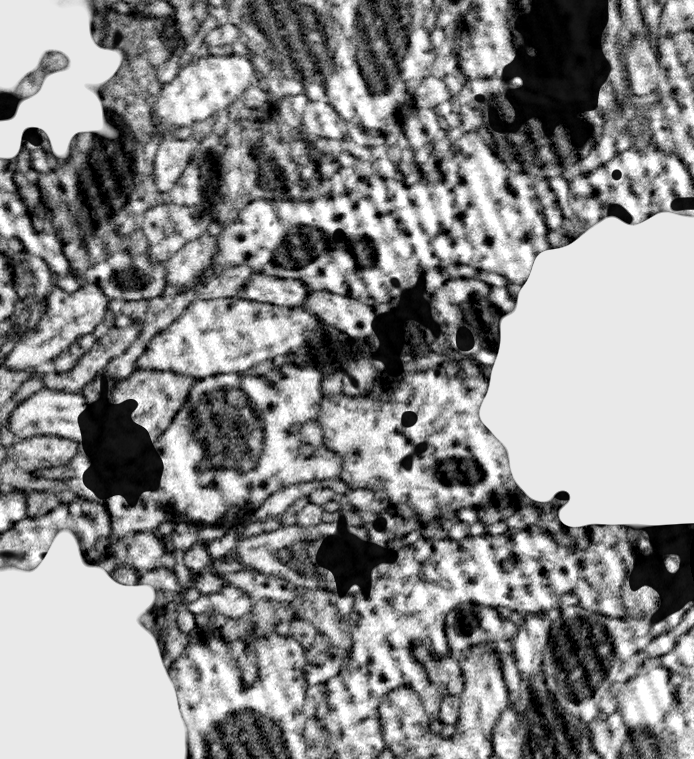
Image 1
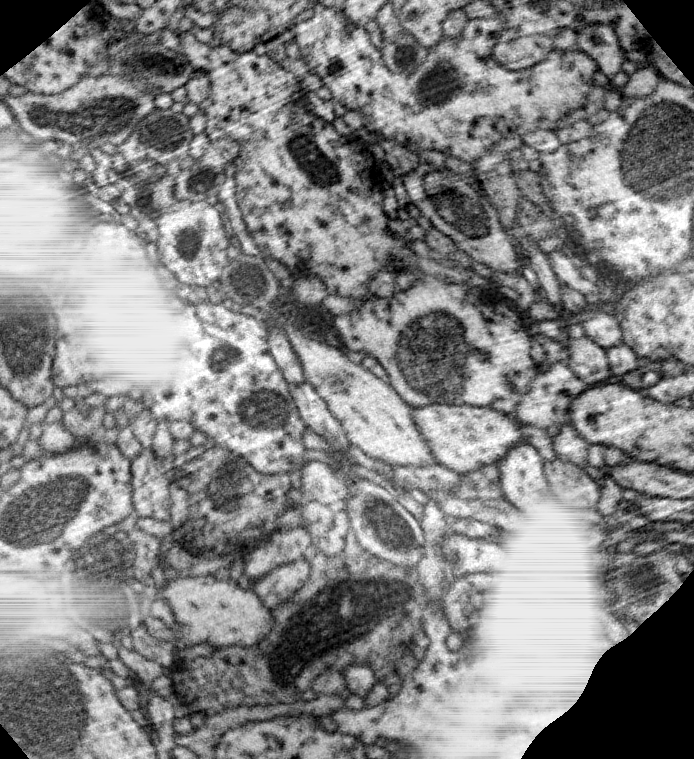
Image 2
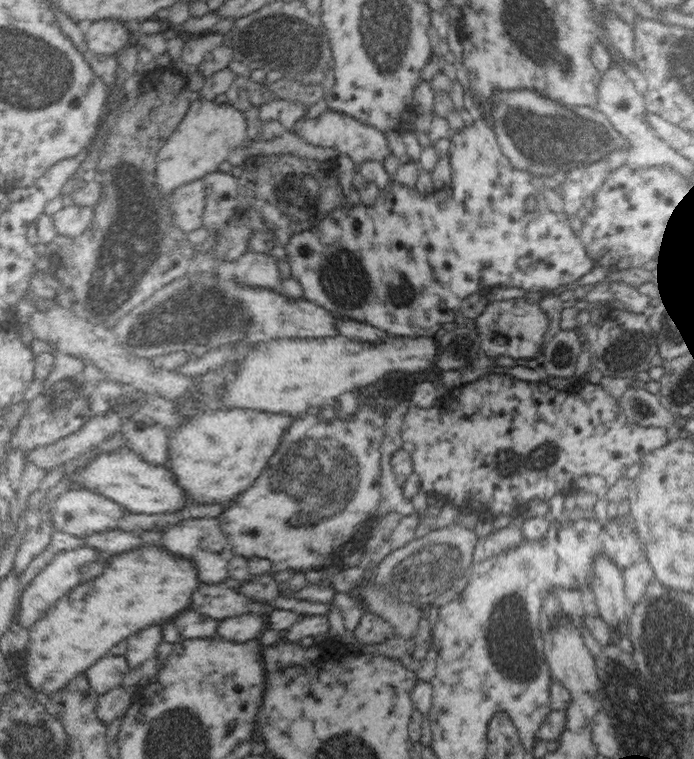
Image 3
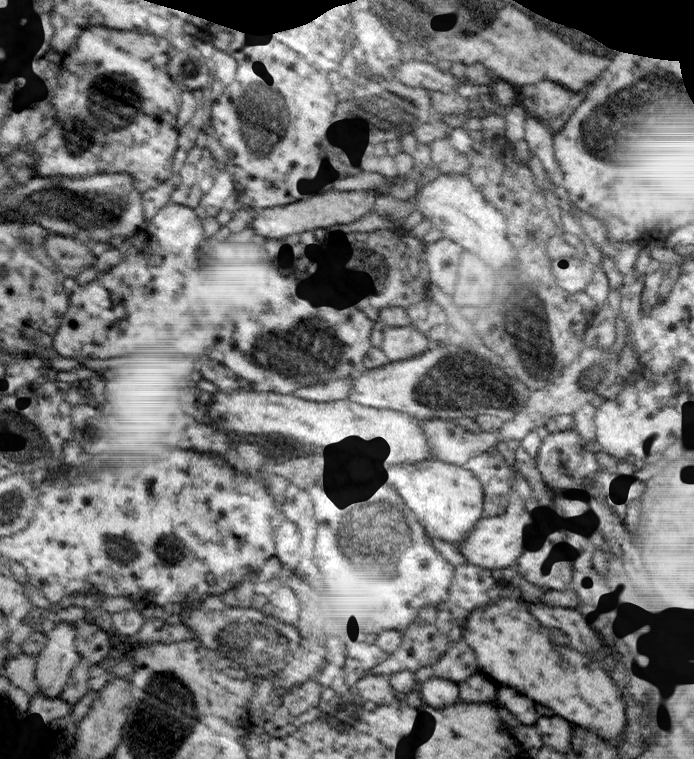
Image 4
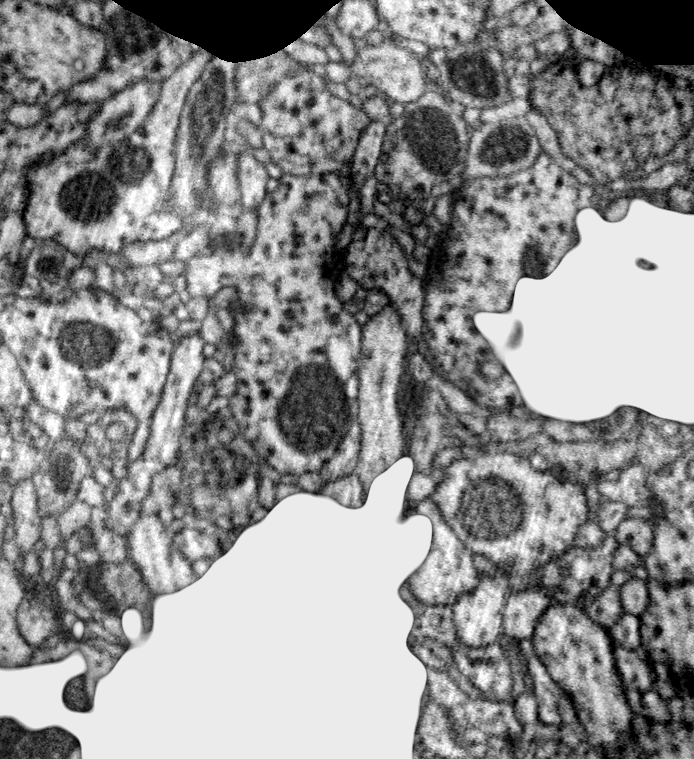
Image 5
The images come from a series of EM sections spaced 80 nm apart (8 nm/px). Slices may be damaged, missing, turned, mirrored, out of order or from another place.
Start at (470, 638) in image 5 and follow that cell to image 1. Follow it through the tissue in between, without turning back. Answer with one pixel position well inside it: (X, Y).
(48, 413)

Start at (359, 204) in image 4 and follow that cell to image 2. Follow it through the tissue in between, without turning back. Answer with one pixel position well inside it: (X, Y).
(151, 496)

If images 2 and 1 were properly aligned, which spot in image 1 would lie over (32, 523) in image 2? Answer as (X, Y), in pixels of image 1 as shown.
(381, 16)

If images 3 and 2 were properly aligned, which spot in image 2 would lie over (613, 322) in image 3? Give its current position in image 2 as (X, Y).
(135, 164)

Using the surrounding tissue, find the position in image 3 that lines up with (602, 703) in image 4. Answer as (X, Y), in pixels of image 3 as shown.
(57, 640)

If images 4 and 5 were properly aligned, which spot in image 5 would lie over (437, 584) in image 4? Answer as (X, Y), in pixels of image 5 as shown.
(527, 579)

